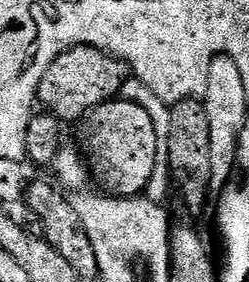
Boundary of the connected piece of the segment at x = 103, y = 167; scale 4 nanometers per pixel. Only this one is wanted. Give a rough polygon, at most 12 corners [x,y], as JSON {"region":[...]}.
{"region":[[115,98],[79,123],[91,179],[141,195],[160,138],[149,112]]}

